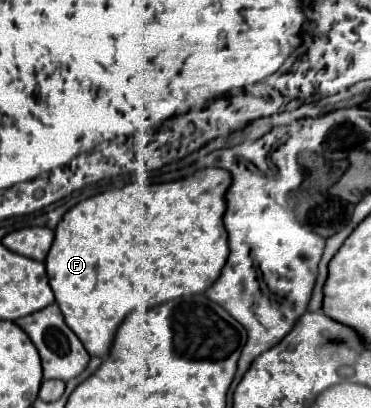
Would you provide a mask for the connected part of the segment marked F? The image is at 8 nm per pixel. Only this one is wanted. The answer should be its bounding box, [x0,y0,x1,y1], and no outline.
[45,168,231,358]

